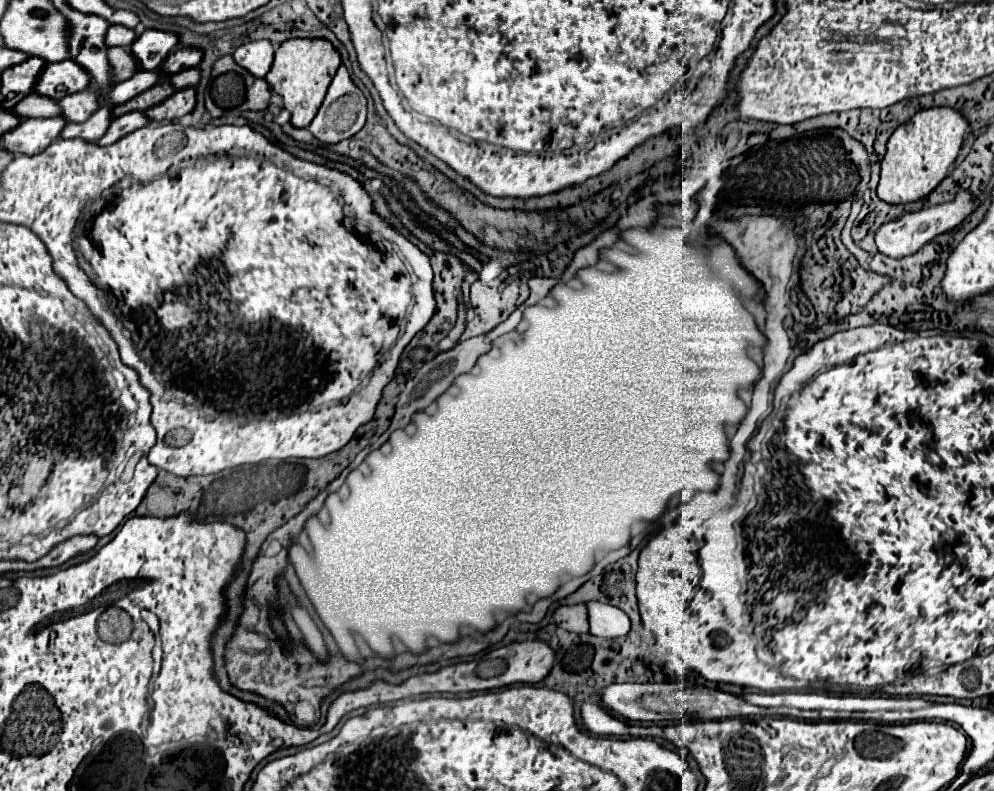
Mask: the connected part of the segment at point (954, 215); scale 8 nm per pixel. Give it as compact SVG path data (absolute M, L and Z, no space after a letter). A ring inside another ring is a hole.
M958 191L956 197L950 201L950 203L944 203L944 205L932 205L932 207L920 207L918 211L912 211L912 213L906 213L902 217L896 217L888 223L884 223L874 239L876 239L876 247L880 253L888 255L888 257L894 257L894 259L900 259L900 257L906 257L906 255L914 255L922 245L926 245L928 241L932 241L936 235L940 233L946 233L954 227L958 227L964 219L968 219L972 213L976 211L976 201L972 195L968 195L968 191Z

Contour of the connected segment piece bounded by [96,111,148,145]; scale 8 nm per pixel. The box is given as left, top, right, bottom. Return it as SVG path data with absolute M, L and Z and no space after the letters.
M140 111L126 113L126 115L122 115L122 117L118 117L118 119L114 119L110 123L110 129L106 131L106 135L102 139L96 141L96 145L112 145L118 139L122 139L124 135L128 135L128 133L144 127L146 123L148 123L148 119L146 119L144 113L140 113Z

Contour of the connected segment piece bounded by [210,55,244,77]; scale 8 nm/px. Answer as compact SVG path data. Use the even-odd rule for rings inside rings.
M226 55L226 57L218 59L218 61L212 65L212 73L210 73L210 75L212 75L212 77L218 77L218 75L228 73L228 71L234 71L234 73L238 73L238 75L242 77L242 71L244 71L244 69L238 67L230 55Z

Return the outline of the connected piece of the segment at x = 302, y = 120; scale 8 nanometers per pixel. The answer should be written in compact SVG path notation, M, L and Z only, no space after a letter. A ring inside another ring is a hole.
M288 39L276 49L272 69L264 79L268 81L268 87L272 89L272 93L282 95L282 105L284 109L290 111L290 123L294 127L308 127L320 103L324 101L324 91L328 89L338 67L340 67L340 55L328 41Z

